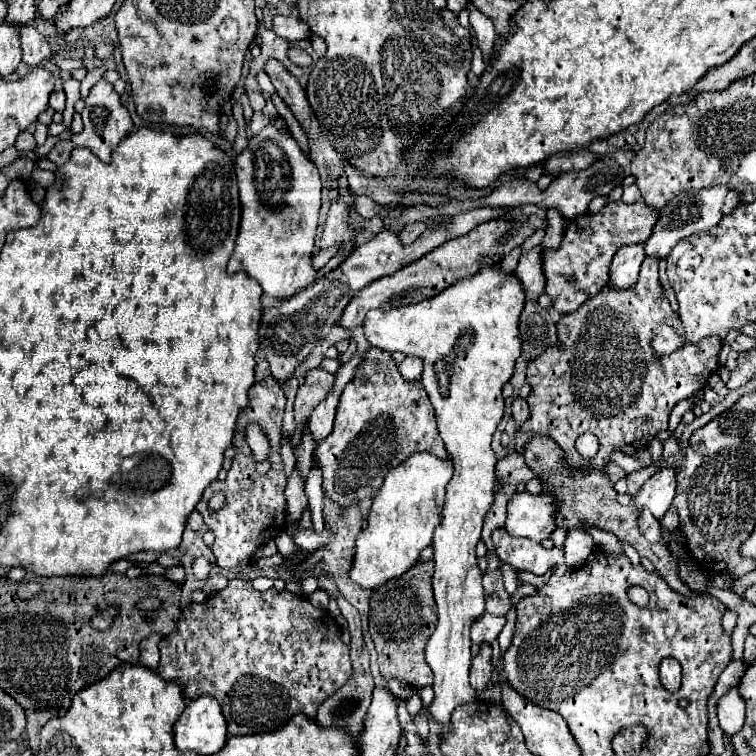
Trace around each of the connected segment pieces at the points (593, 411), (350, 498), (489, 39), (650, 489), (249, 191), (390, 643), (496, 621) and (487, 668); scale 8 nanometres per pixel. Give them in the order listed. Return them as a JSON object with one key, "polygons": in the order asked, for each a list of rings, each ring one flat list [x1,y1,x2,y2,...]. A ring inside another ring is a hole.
{"polygons":[[[645,258,639,280,633,288,625,292,605,288,597,296,589,298,573,314,561,316,561,320,557,322,559,340,549,346,543,356,535,358,527,366,527,382,533,388,527,398,531,416,529,422,525,422,525,426,515,432,515,444,527,442,533,432,549,434,565,450,565,458,571,466,593,466,595,470,601,470,615,450,621,450,623,454,637,454,647,448,657,432,667,430,669,412,673,410,673,406,685,398,699,394,707,386,711,372,719,366,717,356,721,350,721,338,709,336,697,344,685,342,679,348,679,354,669,354,663,358,655,356,655,350,651,346,653,328,667,324,679,336,685,334,677,312,671,310,669,300,665,298,665,292,661,288,657,264,657,258],[583,432,595,432,595,436,599,438,599,454,593,460,583,460,583,456,575,450,575,440]],[[371,348,341,394,331,434,315,448,315,460,323,470,323,490,341,506,367,496,373,498,389,470,415,452,449,456,441,442,429,396,421,382,401,378,391,354]],[[467,2,465,8,469,10,469,22,471,22,471,28,475,30,475,40,477,40,477,46,481,48,481,52,483,52,485,64,491,66,491,60,493,60,493,54,495,54,493,22,485,14,481,14,471,2]],[[663,468,641,486,633,502,639,512,649,508,651,514,657,520,661,520,665,512,671,508,673,498,675,498,675,470]],[[275,122,263,128,249,144,253,146,243,150,235,160,241,224,227,274,243,270,259,282,263,294,285,300,317,280,311,252,321,206,319,172,293,136,277,130]],[[417,562,401,578,389,580,373,592,369,610,369,632,379,654,379,670,385,680,397,678,409,686,431,686,433,672,423,658,423,648,437,624,437,610,431,590,433,562]],[[483,614,475,622,471,622,471,640,479,642,479,644,481,642,495,642,503,626,505,626,505,618]],[[481,644,479,654,471,662,471,686,477,692,483,692,491,680,491,644]]]}

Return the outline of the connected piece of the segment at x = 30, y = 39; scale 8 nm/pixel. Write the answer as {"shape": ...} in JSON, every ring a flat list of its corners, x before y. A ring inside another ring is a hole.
{"shape":[[33,26,21,28,21,48,23,48,23,62,29,66,37,66,43,60,51,58,51,46,43,34,39,34]]}

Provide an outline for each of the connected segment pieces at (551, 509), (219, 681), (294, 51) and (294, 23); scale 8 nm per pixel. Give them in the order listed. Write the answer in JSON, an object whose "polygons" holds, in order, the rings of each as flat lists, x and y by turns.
{"polygons":[[[517,492,507,506,505,528,513,536,523,536,535,542,543,542,555,530,553,516,557,508,553,498,545,494]],[[233,578,229,580,227,588,223,588,221,592,217,594,211,594,207,596,205,602,191,602,189,606,183,608,183,614,181,614,181,620,177,624,177,630,169,636,165,636,159,644,159,650,161,650,161,662,159,662,159,668,157,668,157,674,163,678,163,680,173,680,173,682,179,682,183,686,183,696,185,700,195,700,199,696,213,696,217,698,217,702,221,704,223,708,223,716,227,720,227,732,229,736,245,736,245,734,261,734,261,732,273,732,277,728,281,728,293,714,297,712,303,712,307,714,309,718,315,718,319,706,323,704,323,700,327,700,331,694,335,694,335,690,339,690,339,686,343,686,349,678,351,678,351,658,349,658,349,646,343,644,341,640,341,632,333,620,333,616,329,614,329,610,323,610,323,608,315,608,307,598,299,598,295,596,293,592,287,592,287,590,277,590,277,588,269,588,265,592,259,592,251,586,249,580,241,580,241,578]],[[289,48,289,60,297,66,311,66,311,56,301,48]],[[273,16,271,30,277,32,279,36,287,38,289,42,303,40,303,38,311,36,311,30,307,28,307,24,303,24,299,18,293,18,293,16,289,16,289,18,287,16]]]}

